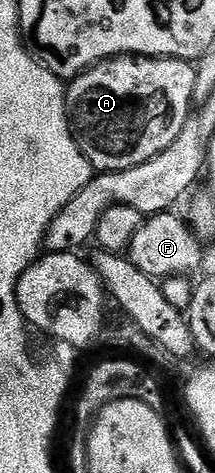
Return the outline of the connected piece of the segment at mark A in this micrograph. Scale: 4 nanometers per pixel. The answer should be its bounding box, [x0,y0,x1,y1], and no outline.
[66,54,196,171]

